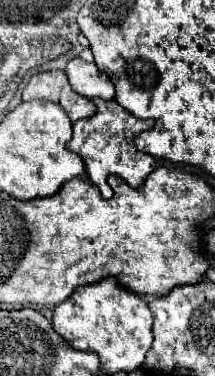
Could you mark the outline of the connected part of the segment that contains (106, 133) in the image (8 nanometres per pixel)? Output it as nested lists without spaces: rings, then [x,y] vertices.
[[[96,98],[94,104],[98,108],[96,114],[92,118],[84,118],[74,124],[74,136],[68,142],[68,150],[82,156],[82,160],[86,162],[86,172],[88,172],[90,180],[100,188],[102,197],[108,200],[112,197],[110,186],[107,183],[108,176],[112,176],[112,174],[120,176],[128,186],[142,186],[146,176],[156,168],[154,156],[140,152],[134,146],[134,136],[144,130],[150,130],[154,126],[154,122],[134,118],[130,112],[122,110],[122,106],[118,106],[118,102],[114,102],[114,100]]]

